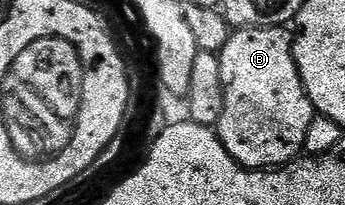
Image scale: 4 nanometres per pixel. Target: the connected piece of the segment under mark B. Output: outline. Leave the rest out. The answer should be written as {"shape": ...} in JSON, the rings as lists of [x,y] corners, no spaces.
{"shape":[[[284,26],[242,27],[230,34],[219,53],[223,73],[223,117],[215,128],[221,143],[241,166],[250,169],[284,167],[302,154],[307,129],[314,117],[313,102],[307,97],[293,56],[293,35]]]}

